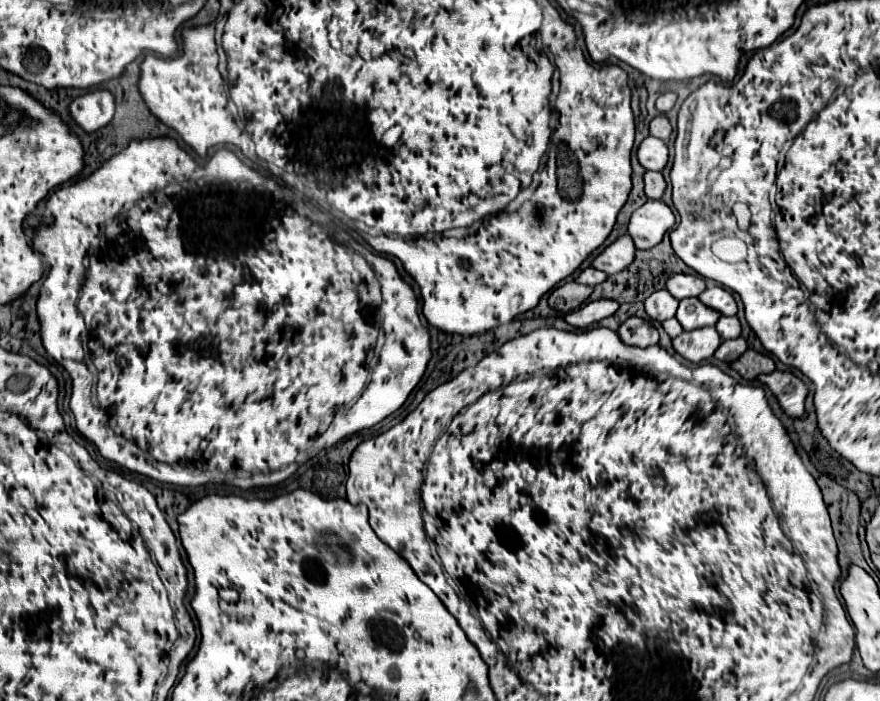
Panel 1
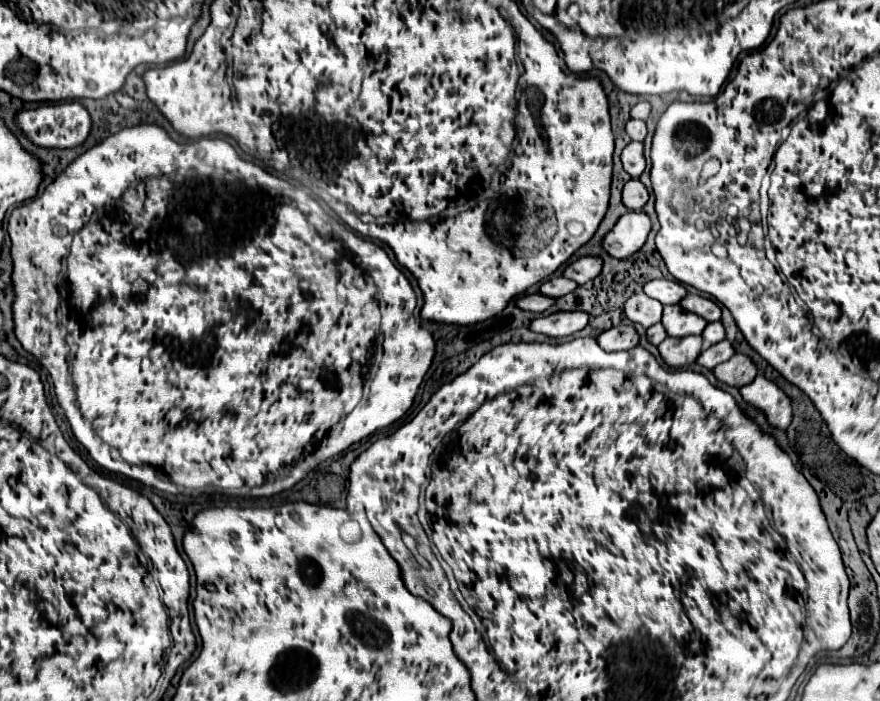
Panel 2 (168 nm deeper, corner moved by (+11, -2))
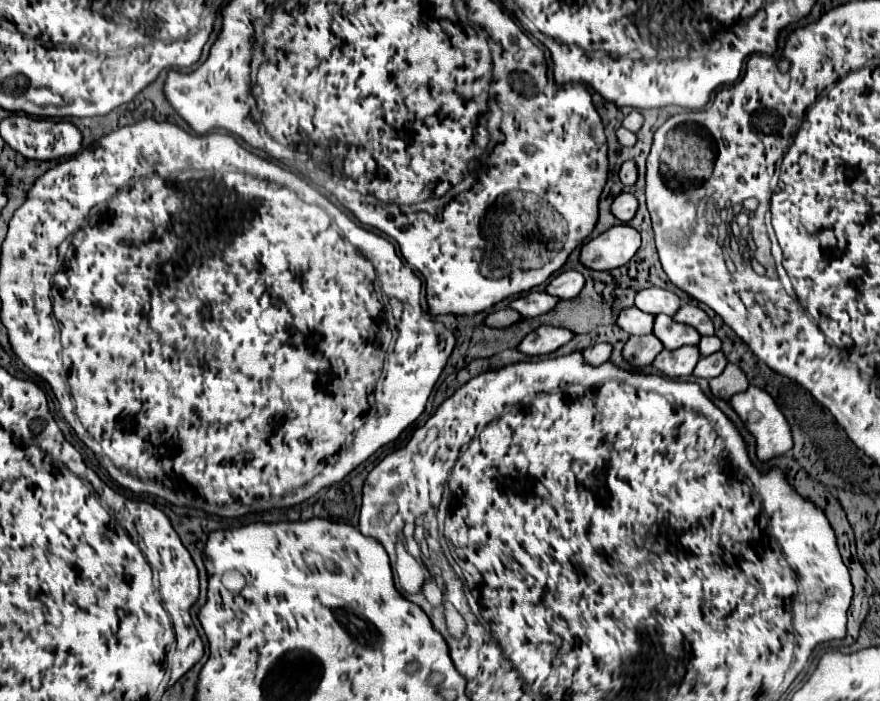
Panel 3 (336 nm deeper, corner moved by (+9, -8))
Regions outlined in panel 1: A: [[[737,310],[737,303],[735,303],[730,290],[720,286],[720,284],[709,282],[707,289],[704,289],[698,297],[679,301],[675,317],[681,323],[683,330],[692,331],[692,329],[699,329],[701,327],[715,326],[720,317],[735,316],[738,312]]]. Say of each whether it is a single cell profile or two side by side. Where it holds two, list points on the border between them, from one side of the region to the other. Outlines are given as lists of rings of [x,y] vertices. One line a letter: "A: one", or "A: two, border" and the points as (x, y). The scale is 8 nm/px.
A: two, border (698, 297), (700, 302), (711, 306), (721, 316)

